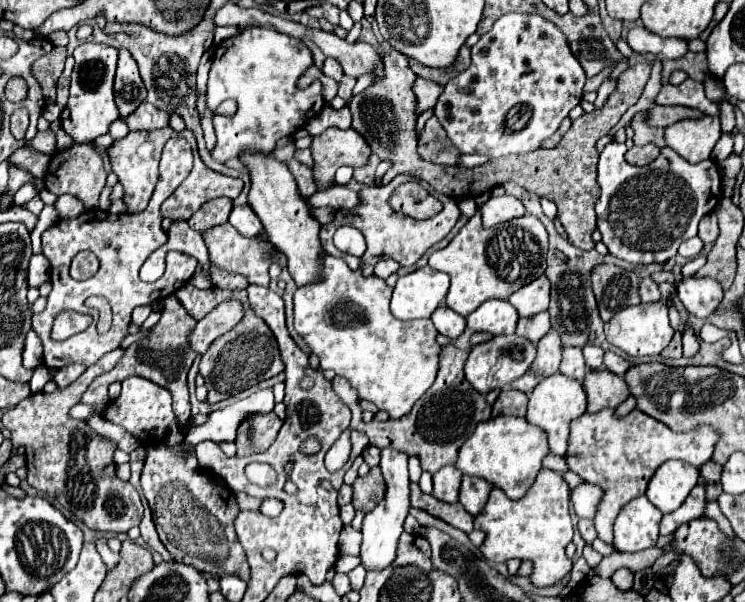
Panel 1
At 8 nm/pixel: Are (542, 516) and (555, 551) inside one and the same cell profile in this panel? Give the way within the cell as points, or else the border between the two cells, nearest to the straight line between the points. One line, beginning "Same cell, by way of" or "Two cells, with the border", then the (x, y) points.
Same cell, by way of (549, 534)

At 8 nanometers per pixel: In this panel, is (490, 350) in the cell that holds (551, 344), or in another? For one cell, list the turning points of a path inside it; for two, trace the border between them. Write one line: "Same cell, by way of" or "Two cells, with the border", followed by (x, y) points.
Two cells, with the border (509, 387), (515, 379), (527, 373), (529, 367), (533, 364), (536, 357), (536, 344)

